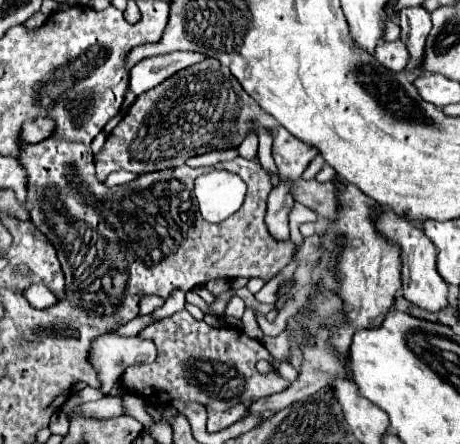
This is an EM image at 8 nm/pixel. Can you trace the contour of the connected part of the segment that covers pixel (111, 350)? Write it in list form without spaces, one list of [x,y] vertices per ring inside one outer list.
[[[108,334],[100,336],[96,344],[92,344],[92,364],[100,372],[102,392],[108,394],[114,382],[124,374],[126,368],[136,364],[148,364],[156,358],[156,346],[152,340],[136,336],[120,336]]]

